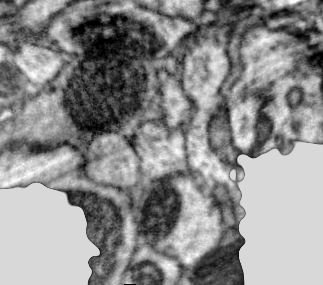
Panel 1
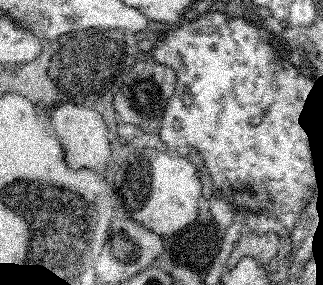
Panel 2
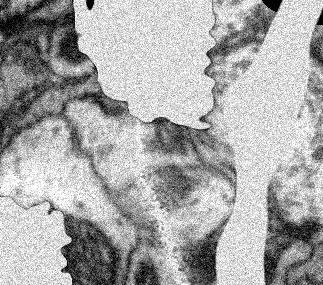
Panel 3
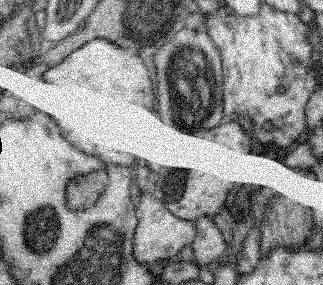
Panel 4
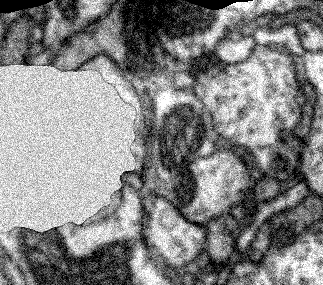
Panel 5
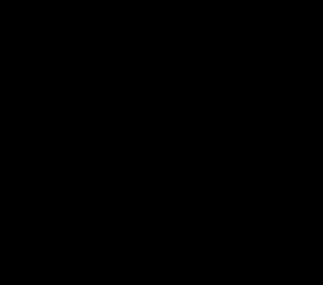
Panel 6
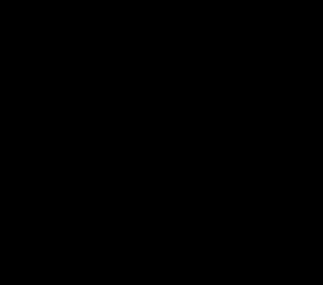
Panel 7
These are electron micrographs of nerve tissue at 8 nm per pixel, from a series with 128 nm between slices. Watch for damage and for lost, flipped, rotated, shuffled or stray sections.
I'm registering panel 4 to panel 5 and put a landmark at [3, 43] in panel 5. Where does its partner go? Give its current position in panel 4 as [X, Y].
[11, 19]

